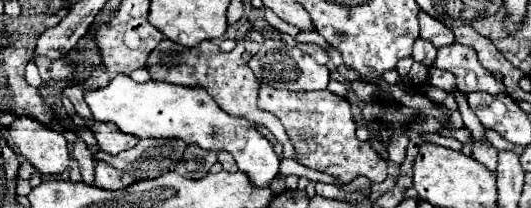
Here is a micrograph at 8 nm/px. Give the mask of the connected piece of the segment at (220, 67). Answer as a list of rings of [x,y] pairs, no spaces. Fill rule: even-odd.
[[[252,27],[251,29],[249,29],[246,35],[244,35],[243,38],[241,38],[241,40],[237,40],[237,42],[235,42],[235,50],[233,50],[233,52],[223,52],[223,50],[219,50],[219,46],[217,46],[217,44],[215,44],[215,42],[211,42],[211,40],[203,40],[203,42],[201,42],[201,44],[197,44],[197,48],[185,48],[185,46],[181,46],[181,44],[177,44],[177,42],[171,42],[171,40],[161,40],[161,42],[159,42],[159,44],[157,44],[157,48],[155,48],[155,50],[153,50],[153,52],[151,52],[151,56],[149,56],[149,60],[147,60],[147,72],[149,72],[149,74],[151,74],[151,80],[161,80],[161,82],[171,82],[171,84],[179,84],[179,86],[191,86],[191,88],[195,88],[195,86],[199,86],[199,88],[205,88],[205,90],[207,90],[207,92],[209,92],[209,94],[211,94],[211,98],[213,98],[213,100],[215,100],[215,102],[217,102],[217,104],[219,104],[219,108],[223,108],[223,112],[227,112],[227,114],[231,114],[231,116],[235,116],[235,118],[245,118],[245,120],[251,120],[251,122],[255,122],[255,124],[263,124],[263,126],[265,126],[265,128],[267,128],[267,130],[269,130],[269,132],[271,132],[271,134],[273,134],[273,136],[275,136],[275,140],[277,140],[277,142],[279,142],[279,144],[281,144],[281,146],[283,146],[283,158],[291,158],[291,154],[293,154],[293,146],[291,146],[291,142],[289,142],[289,136],[287,136],[287,134],[285,134],[285,128],[283,128],[283,124],[281,124],[281,122],[279,122],[279,120],[277,120],[277,118],[275,118],[275,116],[271,116],[271,112],[265,112],[265,110],[261,110],[261,108],[259,108],[259,106],[257,106],[257,88],[259,88],[259,82],[257,82],[257,78],[255,78],[255,76],[253,76],[253,72],[251,72],[251,68],[249,68],[249,66],[247,66],[247,64],[245,64],[245,62],[243,62],[243,58],[241,58],[241,54],[243,54],[243,52],[245,52],[245,38],[252,32],[252,31],[257,31],[260,34],[262,34],[264,37],[269,37],[271,36],[274,32],[277,32],[281,39],[285,40],[285,42],[287,42],[287,44],[289,44],[289,46],[295,46],[296,45],[296,41],[292,36],[289,36],[288,34],[285,33],[281,33],[279,31],[277,31],[276,29],[266,29],[266,28],[258,28],[258,27]]]

